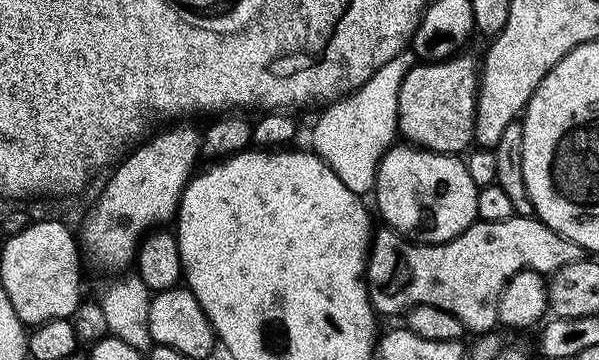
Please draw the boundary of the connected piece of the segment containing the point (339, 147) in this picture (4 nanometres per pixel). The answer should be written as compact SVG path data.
M411 50L399 53L374 72L366 84L325 107L312 128L311 151L319 155L342 184L355 194L366 196L376 187L381 158L395 143L398 134L398 92L401 91L402 80L417 64L416 54Z

